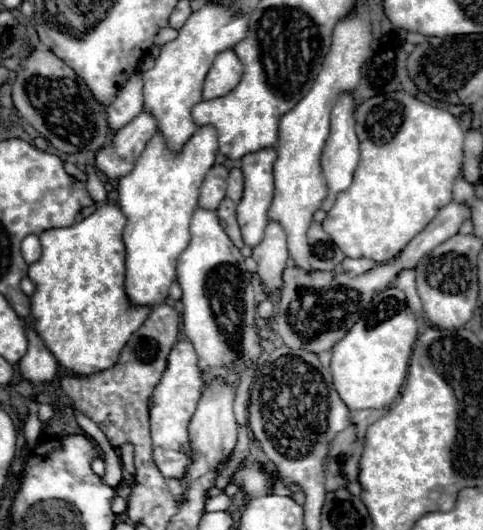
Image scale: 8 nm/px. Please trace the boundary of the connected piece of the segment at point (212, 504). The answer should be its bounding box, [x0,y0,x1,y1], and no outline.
[205,494,233,512]

